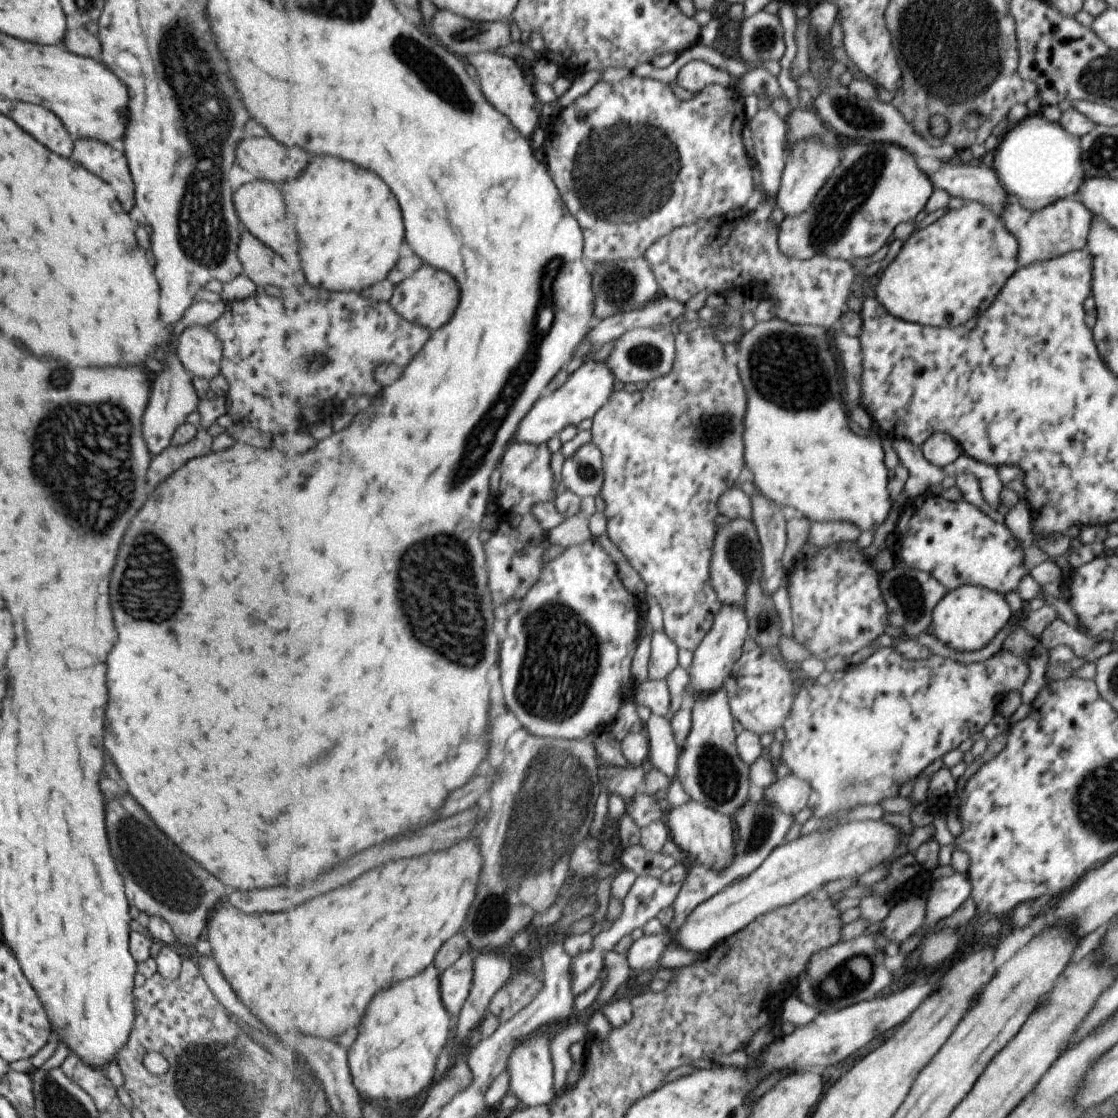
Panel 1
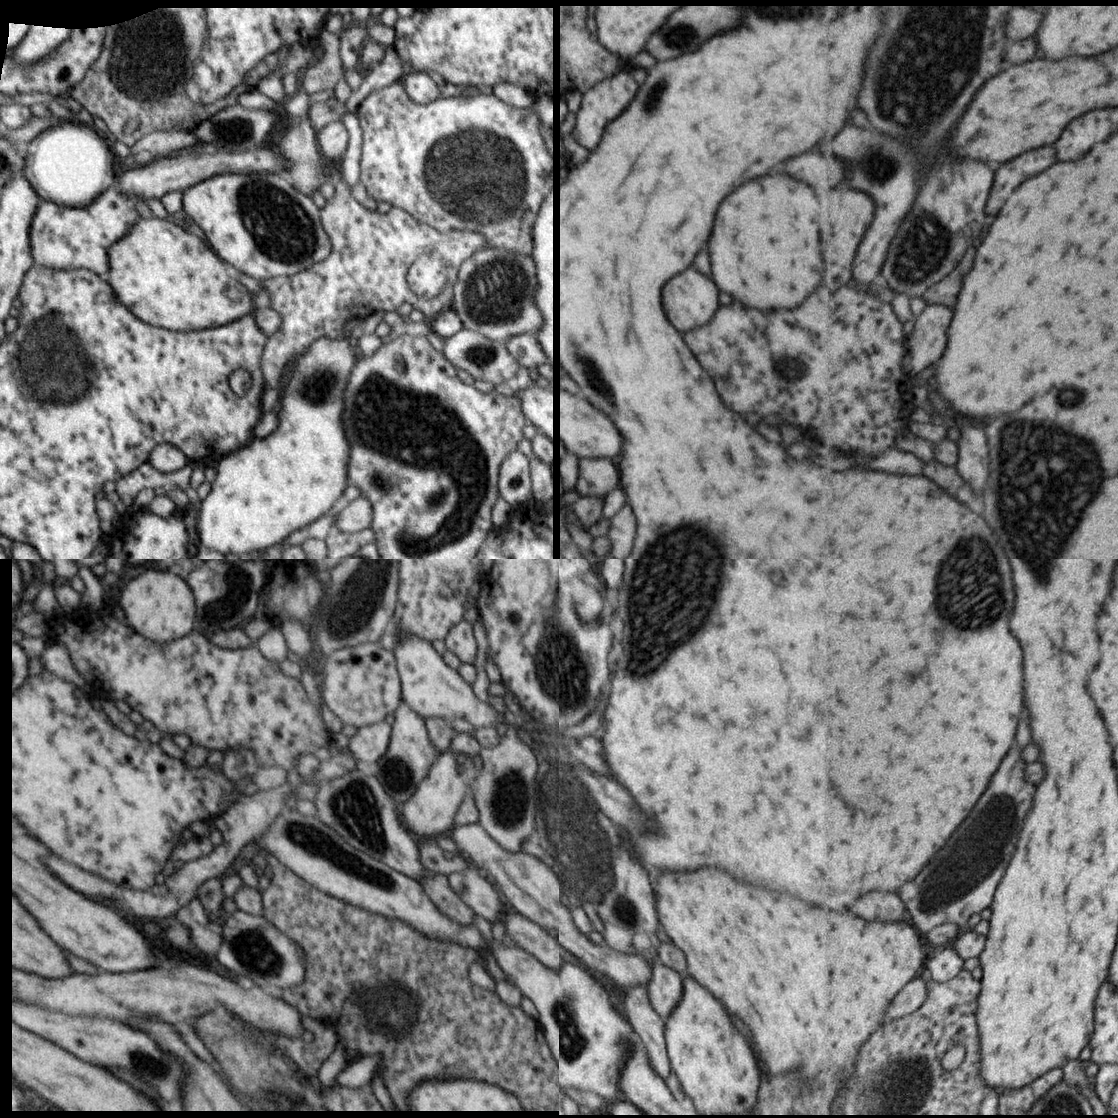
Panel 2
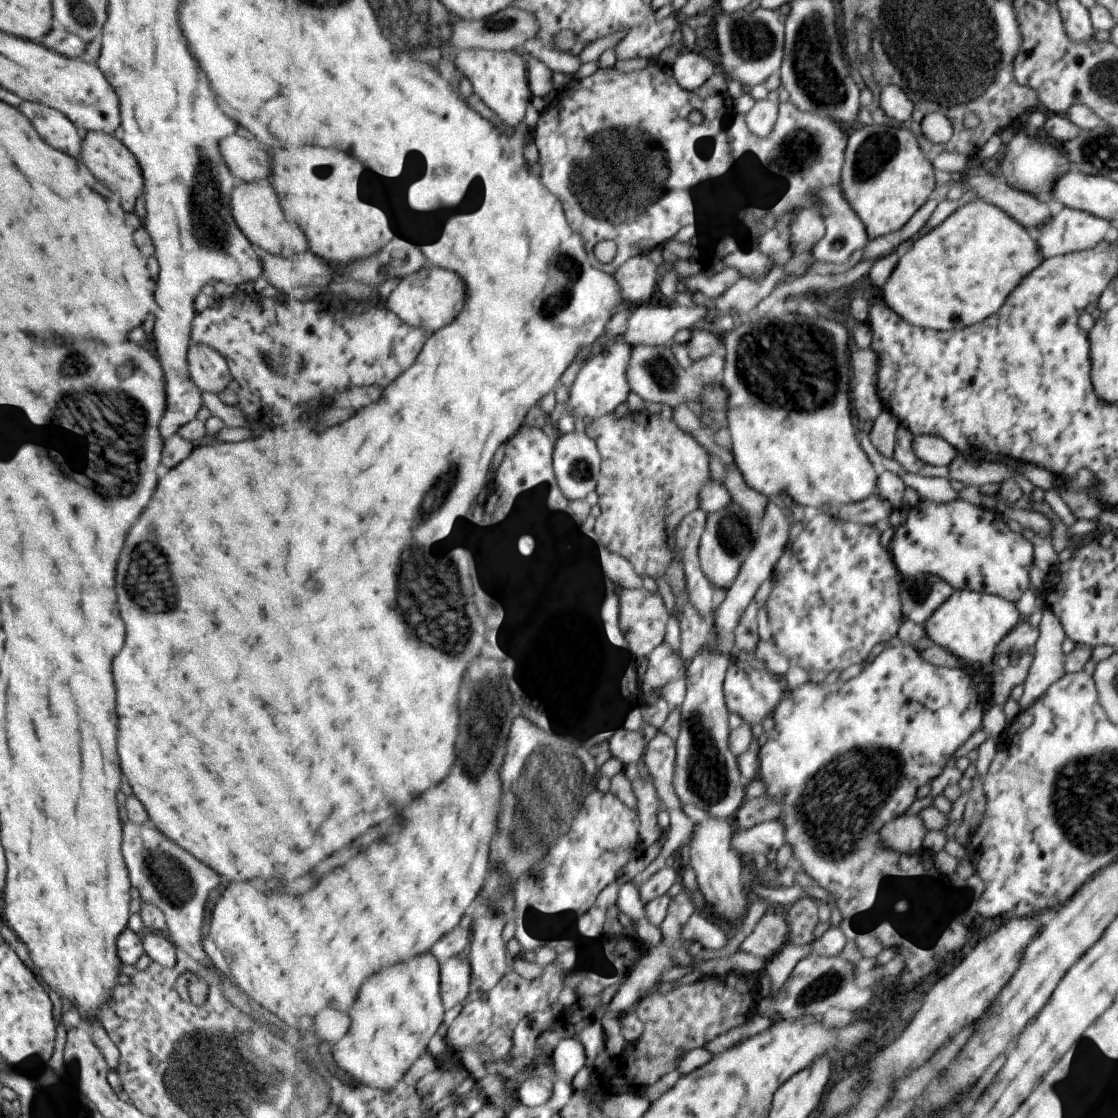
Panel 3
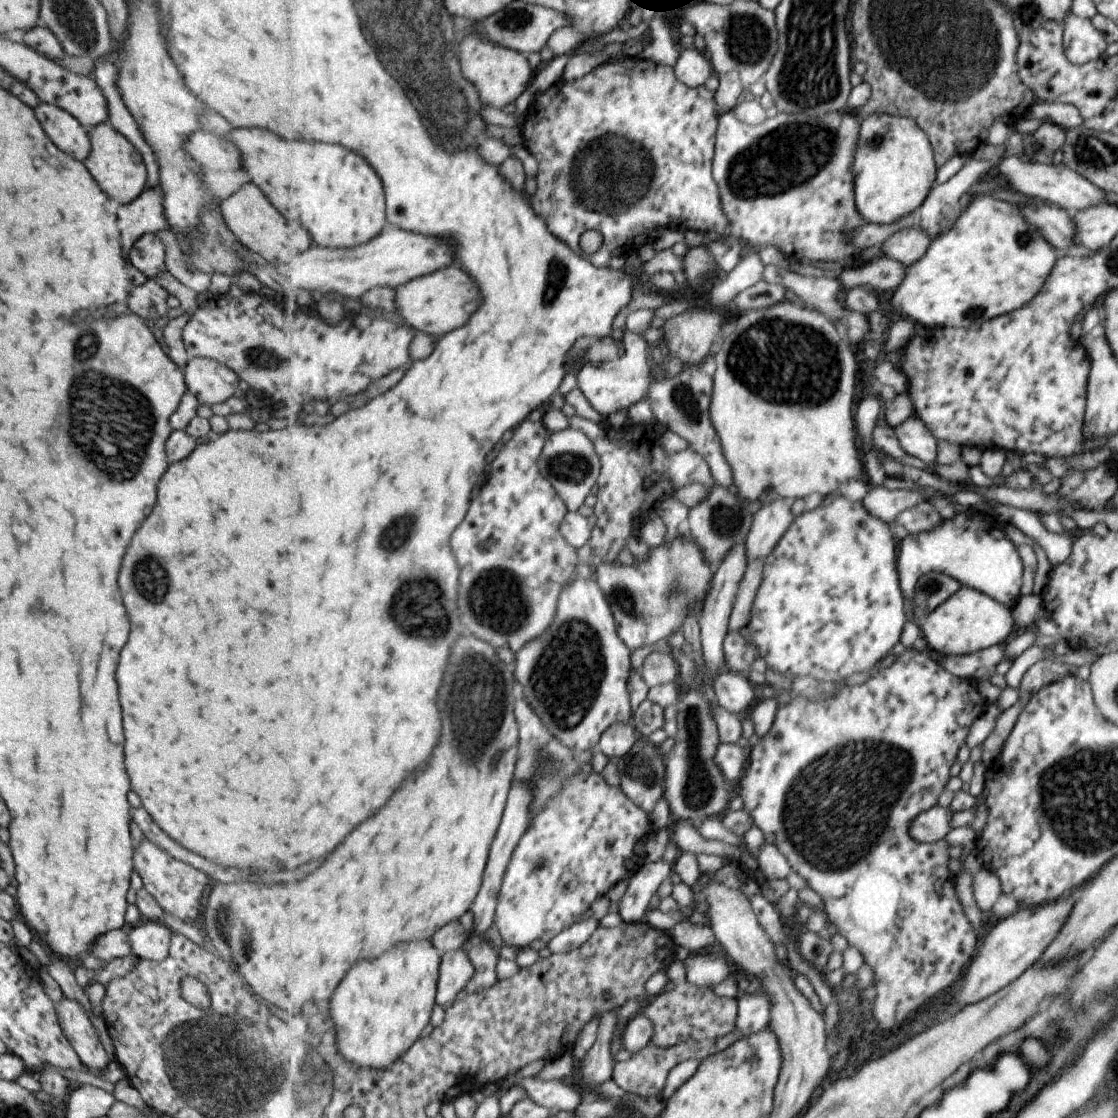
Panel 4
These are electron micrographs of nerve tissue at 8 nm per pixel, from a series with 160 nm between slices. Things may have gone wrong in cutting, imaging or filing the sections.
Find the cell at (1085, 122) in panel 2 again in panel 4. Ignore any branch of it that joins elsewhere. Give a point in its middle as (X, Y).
(66, 133)

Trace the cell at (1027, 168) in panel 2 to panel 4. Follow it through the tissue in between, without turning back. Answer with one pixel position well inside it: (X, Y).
(120, 172)

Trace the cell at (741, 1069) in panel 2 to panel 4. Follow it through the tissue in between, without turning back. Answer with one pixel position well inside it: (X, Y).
(380, 1013)

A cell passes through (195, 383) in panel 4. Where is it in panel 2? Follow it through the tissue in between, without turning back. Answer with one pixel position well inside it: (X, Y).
(925, 348)

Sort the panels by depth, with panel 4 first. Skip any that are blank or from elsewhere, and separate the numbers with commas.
4, 3, 1, 2

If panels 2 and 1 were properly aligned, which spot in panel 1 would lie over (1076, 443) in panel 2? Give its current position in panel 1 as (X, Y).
(42, 437)

